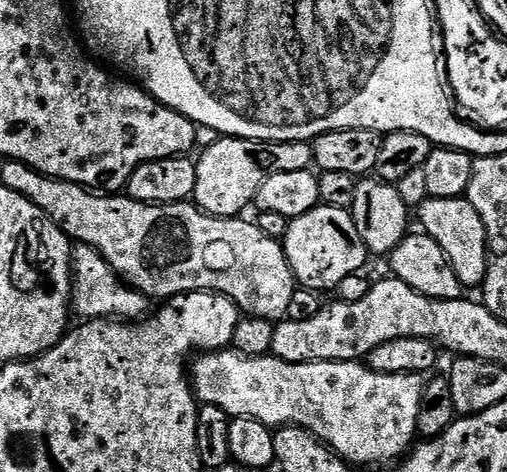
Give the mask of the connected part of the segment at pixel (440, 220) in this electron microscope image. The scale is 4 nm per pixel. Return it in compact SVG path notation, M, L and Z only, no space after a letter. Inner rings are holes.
M465 196L461 198L426 198L416 207L416 222L421 229L440 248L444 248L444 256L452 264L456 276L461 280L463 287L481 287L486 278L486 269L490 259L490 249L486 246L484 220L480 220L480 212L472 208L472 204Z

